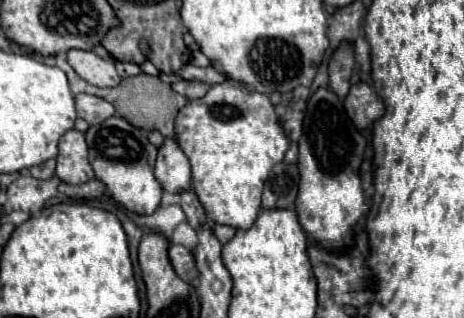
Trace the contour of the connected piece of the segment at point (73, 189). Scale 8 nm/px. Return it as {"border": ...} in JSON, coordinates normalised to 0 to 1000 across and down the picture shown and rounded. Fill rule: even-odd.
{"border":[[[196,563],[188,575],[179,575],[179,582],[131,575],[127,601],[140,607],[144,619],[153,619],[153,626],[209,626],[209,619],[231,607],[231,588],[213,563]]]}

